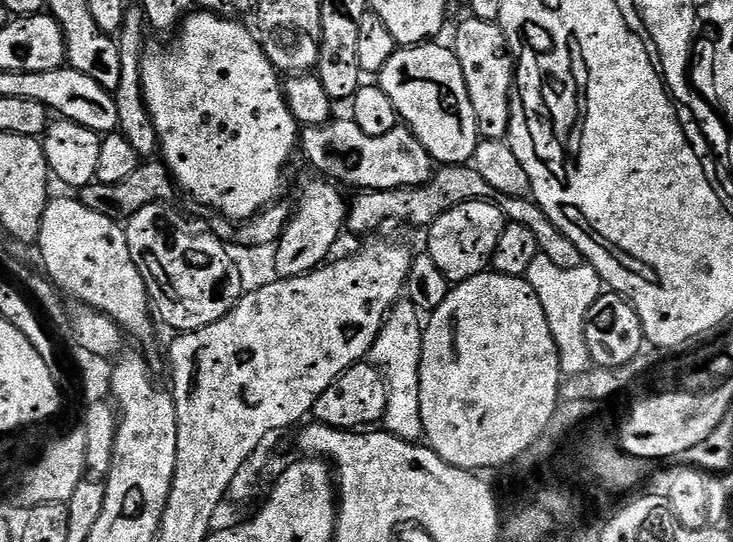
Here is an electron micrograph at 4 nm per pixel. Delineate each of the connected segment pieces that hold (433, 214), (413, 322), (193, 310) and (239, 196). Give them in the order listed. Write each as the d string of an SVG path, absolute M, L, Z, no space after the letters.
M471 163L437 167L432 177L417 188L395 188L377 192L364 190L357 196L360 197L356 201L353 199L348 209L346 228L349 233L376 232L391 220L405 220L406 223L424 230L438 218L442 218L442 214L454 210L454 206L462 206L475 200L489 200L494 206L498 206L498 210L502 210L505 221L527 226L534 238L538 238L541 253L552 259L556 265L562 266L562 270L574 270L586 263L582 250L578 250L578 246L574 246L574 242L570 242L570 238L566 238L566 234L562 234L562 230L558 230L558 226L550 222L550 218L546 218L535 200L528 196L507 196L494 190L494 186L490 186L490 182L486 182L486 178L482 178L482 174L478 174L478 170Z
M404 298L388 313L370 353L371 363L380 369L388 383L388 405L384 411L383 427L392 436L413 442L419 441L424 434L420 413L420 359L423 345L422 313L412 305L411 300Z
M161 202L142 206L138 214L127 220L124 232L130 248L130 256L142 276L148 291L148 299L159 323L169 324L170 327L176 328L177 333L193 332L226 318L226 314L234 310L234 306L245 292L238 266L234 264L228 253L229 245L211 234L200 236L199 226L191 224L178 209L171 208L170 205L171 203Z
M196 10L184 17L175 36L176 41L173 42L172 48L164 48L161 52L154 53L153 56L151 53L140 65L144 101L150 110L154 130L158 130L158 138L160 139L159 155L162 157L163 163L168 165L168 171L172 173L172 179L176 181L181 193L183 191L189 192L198 203L213 208L213 213L219 214L228 221L248 221L279 197L276 195L280 192L280 179L284 176L284 167L287 166L292 151L295 148L297 151L302 140L302 128L301 125L297 124L288 105L286 88L282 83L281 73L277 72L275 66L267 58L264 53L264 45L260 43L257 33L251 27L248 29L244 22L239 19L216 16L213 12Z

